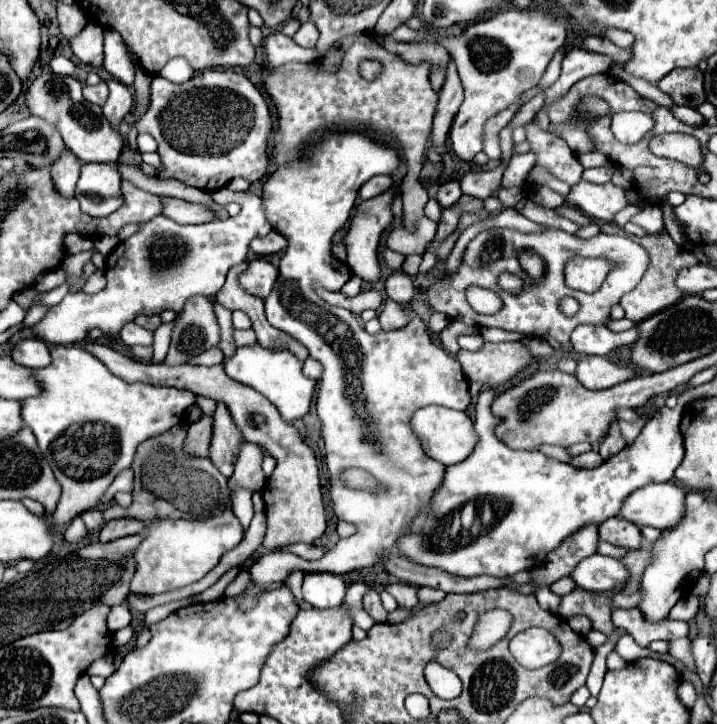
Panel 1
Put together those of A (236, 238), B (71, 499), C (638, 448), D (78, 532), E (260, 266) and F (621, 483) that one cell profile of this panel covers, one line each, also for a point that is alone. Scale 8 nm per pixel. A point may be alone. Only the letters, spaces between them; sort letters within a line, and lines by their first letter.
A
B
C F
D
E

